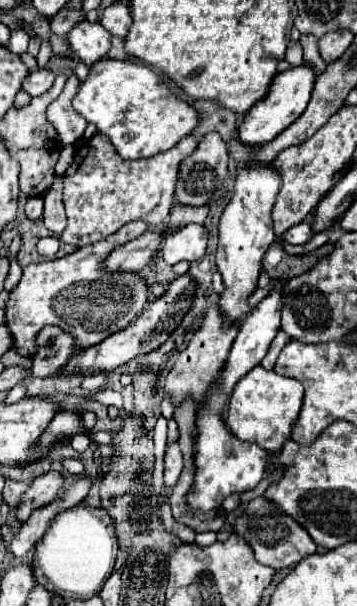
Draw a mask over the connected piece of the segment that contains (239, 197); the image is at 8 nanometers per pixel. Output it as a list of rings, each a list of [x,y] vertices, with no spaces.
[[[234,129],[232,139],[228,141],[228,151],[236,161],[236,171],[234,171],[236,181],[234,181],[234,193],[220,217],[218,253],[216,253],[216,265],[224,277],[224,293],[220,295],[220,309],[224,311],[228,321],[240,321],[248,313],[246,299],[256,289],[262,255],[276,237],[272,229],[270,211],[282,187],[282,175],[274,167],[274,163],[264,163],[256,159],[260,149],[262,145],[242,143],[238,139],[238,129]]]

